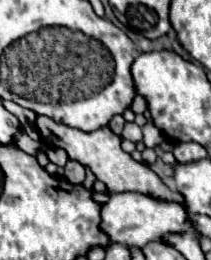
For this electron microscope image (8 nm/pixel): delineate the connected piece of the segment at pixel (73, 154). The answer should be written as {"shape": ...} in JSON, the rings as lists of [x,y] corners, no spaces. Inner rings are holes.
{"shape":[[[38,115],[36,127],[38,127],[40,139],[42,139],[42,143],[46,147],[60,147],[60,149],[64,149],[68,153],[70,159],[82,163],[84,167],[90,167],[90,171],[96,175],[96,179],[100,179],[108,187],[110,193],[138,191],[138,193],[146,193],[146,195],[152,195],[152,197],[162,197],[162,199],[170,199],[170,201],[180,201],[182,203],[182,195],[170,191],[146,163],[138,163],[138,161],[134,161],[130,157],[130,153],[122,151],[122,147],[120,147],[122,137],[116,135],[108,125],[100,127],[100,129],[92,131],[92,133],[86,133],[86,131],[68,127],[64,123],[56,123],[50,117]]]}

